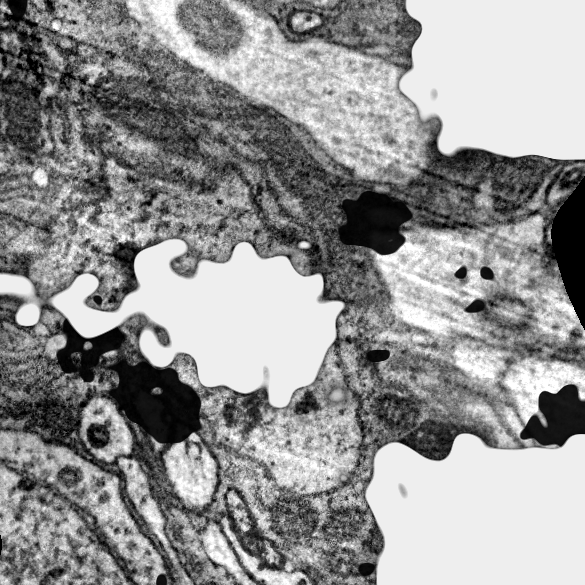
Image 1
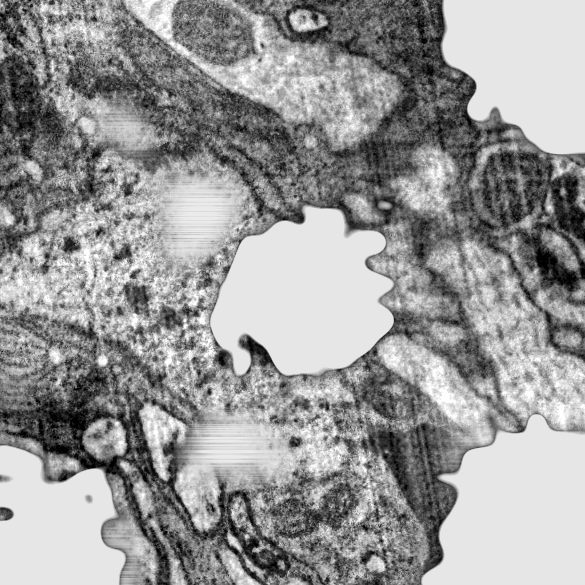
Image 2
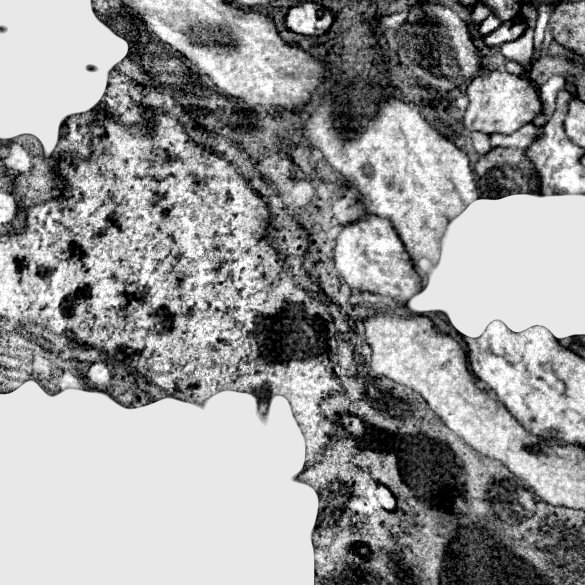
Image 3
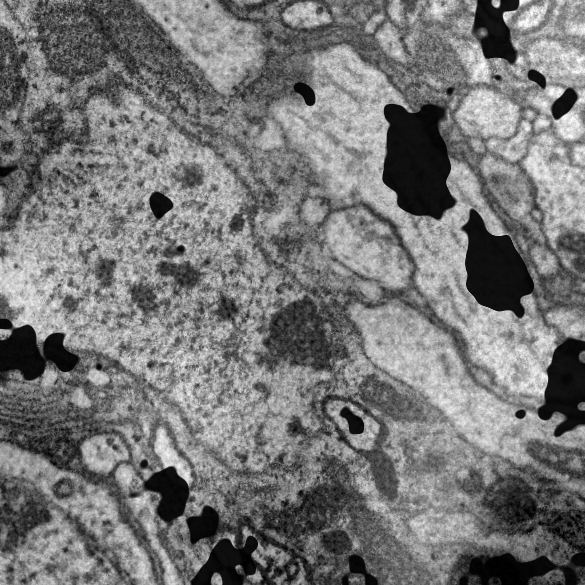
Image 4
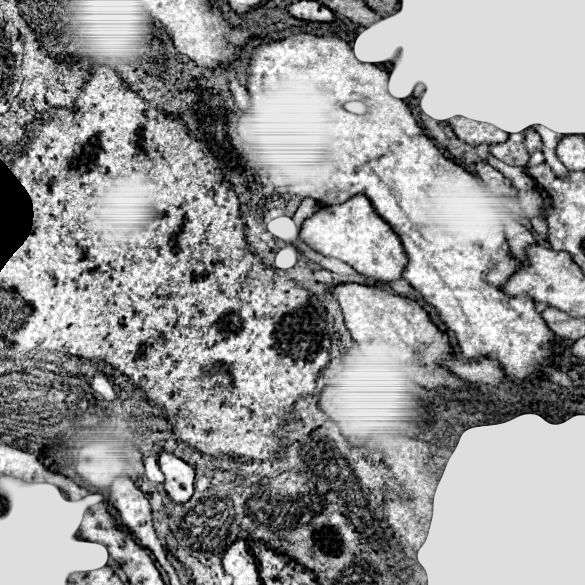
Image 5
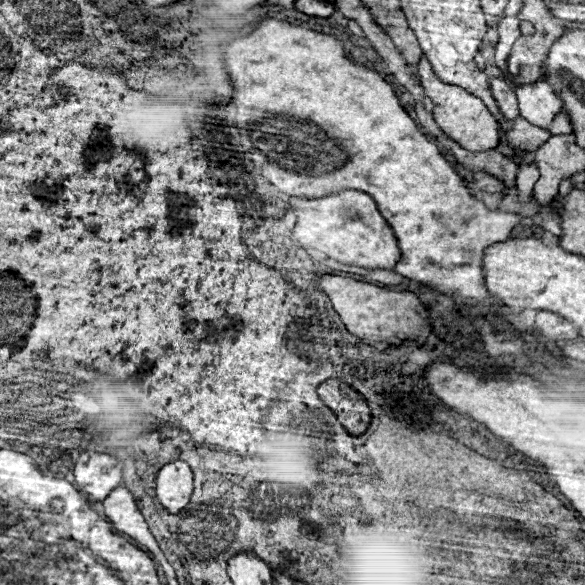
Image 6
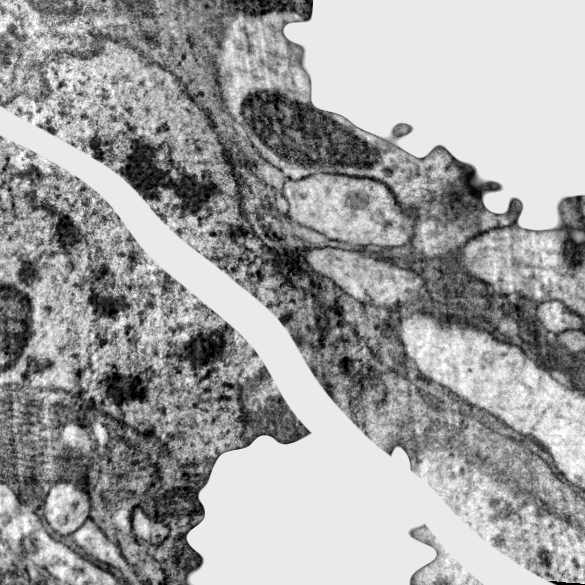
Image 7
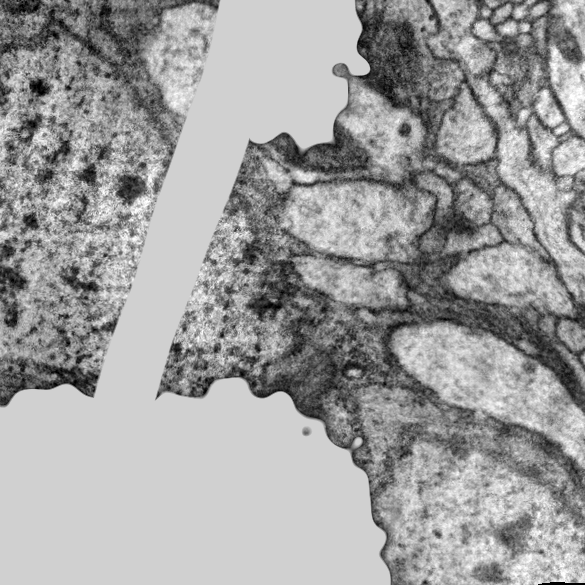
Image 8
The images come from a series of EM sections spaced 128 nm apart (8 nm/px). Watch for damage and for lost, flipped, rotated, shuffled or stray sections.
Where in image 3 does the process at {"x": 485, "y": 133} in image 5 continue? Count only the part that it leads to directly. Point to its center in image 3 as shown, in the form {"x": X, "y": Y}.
{"x": 501, "y": 103}

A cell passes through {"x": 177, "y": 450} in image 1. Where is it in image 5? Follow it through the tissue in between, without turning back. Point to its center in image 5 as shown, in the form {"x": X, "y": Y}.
{"x": 237, "y": 560}

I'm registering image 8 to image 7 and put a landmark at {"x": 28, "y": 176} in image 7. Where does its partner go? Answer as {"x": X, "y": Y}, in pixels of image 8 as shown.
{"x": 7, "y": 160}

